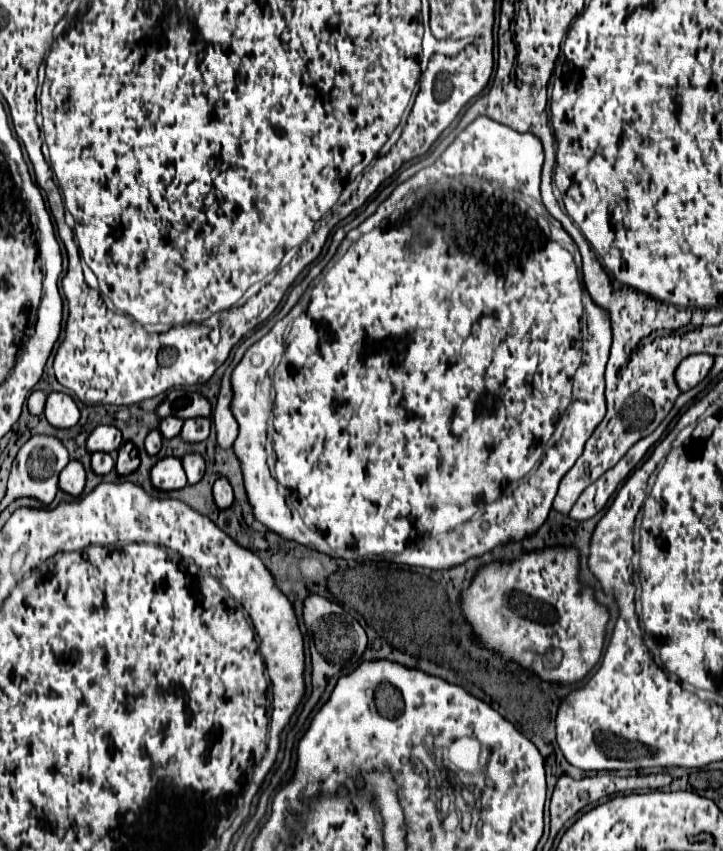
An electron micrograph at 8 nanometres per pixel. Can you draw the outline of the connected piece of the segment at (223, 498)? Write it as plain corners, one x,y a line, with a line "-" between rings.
219,478
213,486
213,498
219,508
229,508
233,502
233,488
227,478

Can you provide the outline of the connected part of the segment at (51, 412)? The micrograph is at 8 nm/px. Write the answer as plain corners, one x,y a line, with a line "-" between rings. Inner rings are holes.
51,392
47,396
45,416
55,428
71,428
79,420
79,408
69,394

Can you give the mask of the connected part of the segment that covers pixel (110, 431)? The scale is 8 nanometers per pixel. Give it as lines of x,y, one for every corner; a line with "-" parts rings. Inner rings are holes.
97,426
87,438
89,452
115,452
121,446
123,438
115,426

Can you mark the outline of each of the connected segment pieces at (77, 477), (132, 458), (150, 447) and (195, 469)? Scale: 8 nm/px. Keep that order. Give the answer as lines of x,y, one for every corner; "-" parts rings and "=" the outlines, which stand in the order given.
71,460
59,476
59,488
71,496
79,496
85,486
85,468
79,460
=
125,442
125,444
119,448
119,456
117,456
117,462
115,462
117,474
127,476
127,474
135,472
137,466
139,466
139,454
137,454
135,444
133,444
133,442
=
153,428
153,430
147,434
147,440
145,440
145,450
147,450
147,454
155,456
155,454
161,450
161,444
163,444
161,430
159,430
159,428
=
191,452
191,454
185,454
183,458
183,468
185,468
185,474
187,474
187,482
189,484
197,484
203,474
205,474
205,460
201,454
197,452

